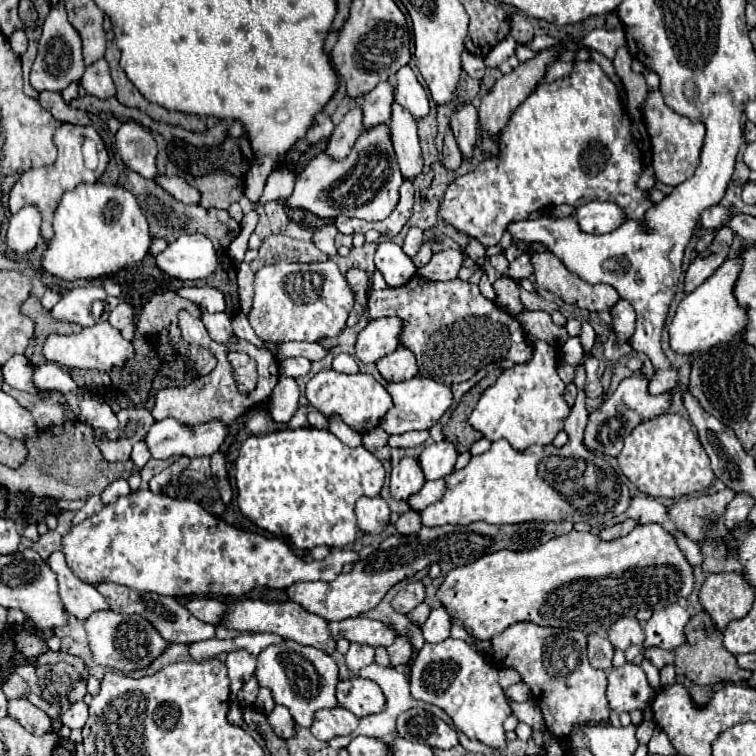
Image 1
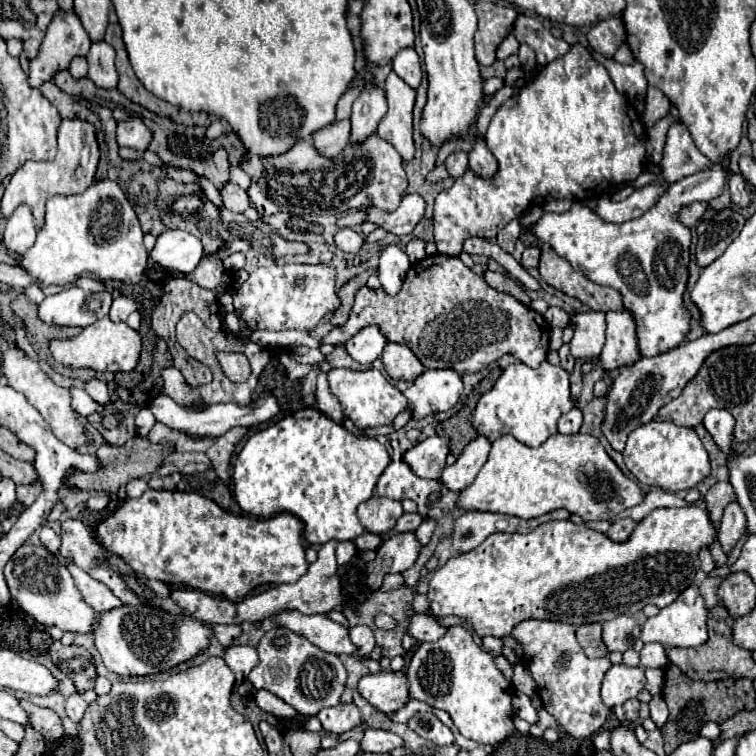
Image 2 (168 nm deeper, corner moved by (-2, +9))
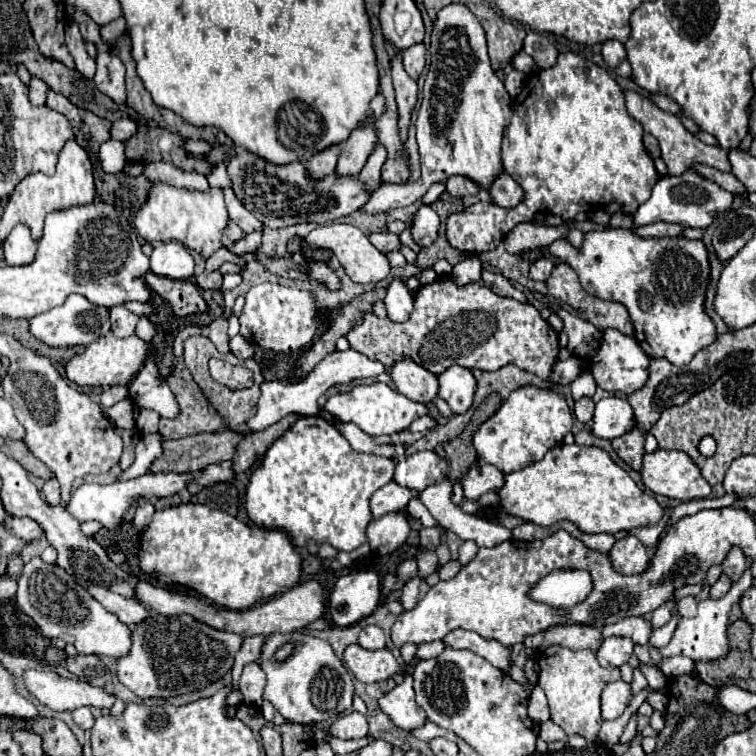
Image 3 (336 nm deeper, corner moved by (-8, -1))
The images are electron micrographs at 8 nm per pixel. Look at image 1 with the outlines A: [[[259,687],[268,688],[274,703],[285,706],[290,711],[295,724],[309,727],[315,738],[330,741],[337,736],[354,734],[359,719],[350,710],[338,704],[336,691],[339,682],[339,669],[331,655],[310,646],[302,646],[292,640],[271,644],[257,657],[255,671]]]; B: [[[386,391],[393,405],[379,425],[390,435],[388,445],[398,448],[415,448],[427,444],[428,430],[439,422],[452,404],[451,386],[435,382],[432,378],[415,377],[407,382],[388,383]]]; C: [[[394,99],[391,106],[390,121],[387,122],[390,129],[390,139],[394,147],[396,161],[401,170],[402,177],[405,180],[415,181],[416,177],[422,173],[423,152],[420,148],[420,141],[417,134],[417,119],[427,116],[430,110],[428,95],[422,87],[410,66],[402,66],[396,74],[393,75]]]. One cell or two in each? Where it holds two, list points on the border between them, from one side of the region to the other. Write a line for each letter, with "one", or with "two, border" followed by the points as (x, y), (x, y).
A: two, border (338, 706), (320, 709), (314, 715), (311, 727)
B: two, border (427, 431), (425, 429), (412, 430), (390, 436)
C: two, border (394, 101), (400, 103), (417, 118)

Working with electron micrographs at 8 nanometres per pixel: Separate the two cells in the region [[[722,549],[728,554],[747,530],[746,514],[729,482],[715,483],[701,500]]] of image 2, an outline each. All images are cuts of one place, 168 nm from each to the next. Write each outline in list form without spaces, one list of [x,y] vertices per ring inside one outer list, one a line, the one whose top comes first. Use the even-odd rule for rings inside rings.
[[[729,482],[715,483],[702,497],[701,503],[708,512],[709,521],[712,523],[715,532],[720,529],[724,508],[728,503],[735,500],[737,500],[737,496]]]
[[[738,500],[732,501],[724,508],[720,529],[716,532],[722,549],[728,554],[747,530],[746,514]]]

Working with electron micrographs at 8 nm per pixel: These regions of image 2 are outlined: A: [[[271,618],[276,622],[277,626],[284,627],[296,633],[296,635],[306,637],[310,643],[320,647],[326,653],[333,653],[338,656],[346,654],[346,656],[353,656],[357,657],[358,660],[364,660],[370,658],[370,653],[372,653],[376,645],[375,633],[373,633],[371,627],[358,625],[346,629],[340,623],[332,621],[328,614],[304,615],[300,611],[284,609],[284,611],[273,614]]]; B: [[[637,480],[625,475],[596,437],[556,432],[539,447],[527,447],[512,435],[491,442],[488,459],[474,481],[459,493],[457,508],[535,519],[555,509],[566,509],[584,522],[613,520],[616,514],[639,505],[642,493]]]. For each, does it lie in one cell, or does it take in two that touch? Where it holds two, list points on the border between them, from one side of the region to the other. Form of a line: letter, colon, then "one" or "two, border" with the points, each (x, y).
A: two, border (349, 628), (348, 635), (355, 648), (355, 656)
B: one

